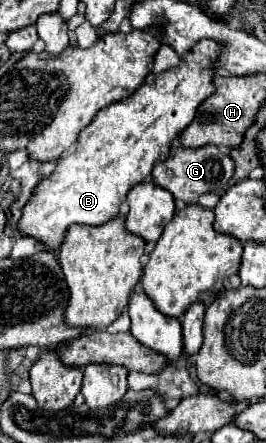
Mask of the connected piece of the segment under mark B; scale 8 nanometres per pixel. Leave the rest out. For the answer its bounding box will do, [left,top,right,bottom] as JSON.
[18,40,218,250]

